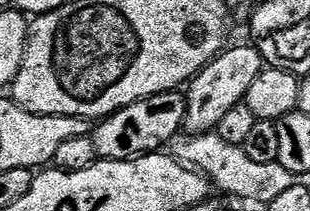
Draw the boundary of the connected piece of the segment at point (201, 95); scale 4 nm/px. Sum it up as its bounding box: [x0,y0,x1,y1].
[184,45,266,135]

